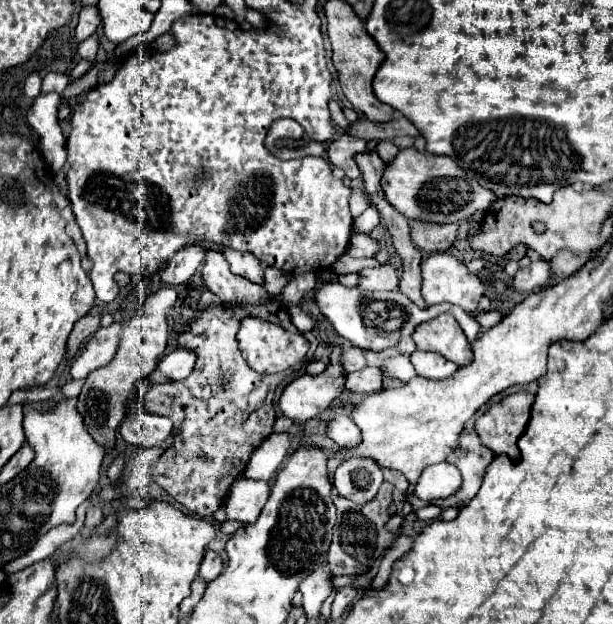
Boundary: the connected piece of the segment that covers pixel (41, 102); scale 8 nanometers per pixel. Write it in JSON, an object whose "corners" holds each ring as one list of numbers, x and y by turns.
{"corners":[[55,91,41,93,33,101,33,105,27,113,29,125,41,137,41,145,39,145,41,153,53,171,59,171,67,159,65,137,63,137,59,121,57,121,57,107,59,107,59,95]]}

